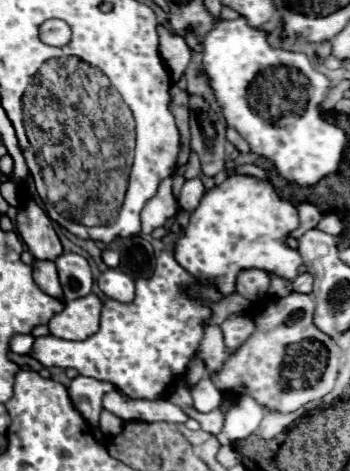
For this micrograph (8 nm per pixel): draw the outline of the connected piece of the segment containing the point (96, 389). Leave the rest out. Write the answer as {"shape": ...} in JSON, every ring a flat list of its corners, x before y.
{"shape":[[76,376,68,386,68,394,74,408,82,414,82,418,90,424,90,428,98,428,96,414,100,414,102,394,106,394,108,390,114,390,114,386,108,382,96,382,94,378,84,378,84,376]]}

